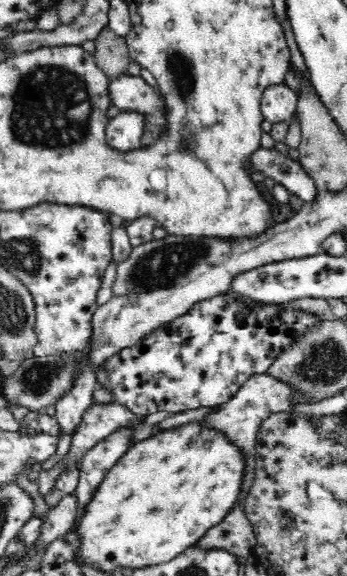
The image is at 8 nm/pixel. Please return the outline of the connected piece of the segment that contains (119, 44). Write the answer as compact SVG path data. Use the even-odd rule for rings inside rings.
M103 29L96 38L96 53L93 55L97 65L104 70L107 80L128 74L132 61L126 39L110 29Z

